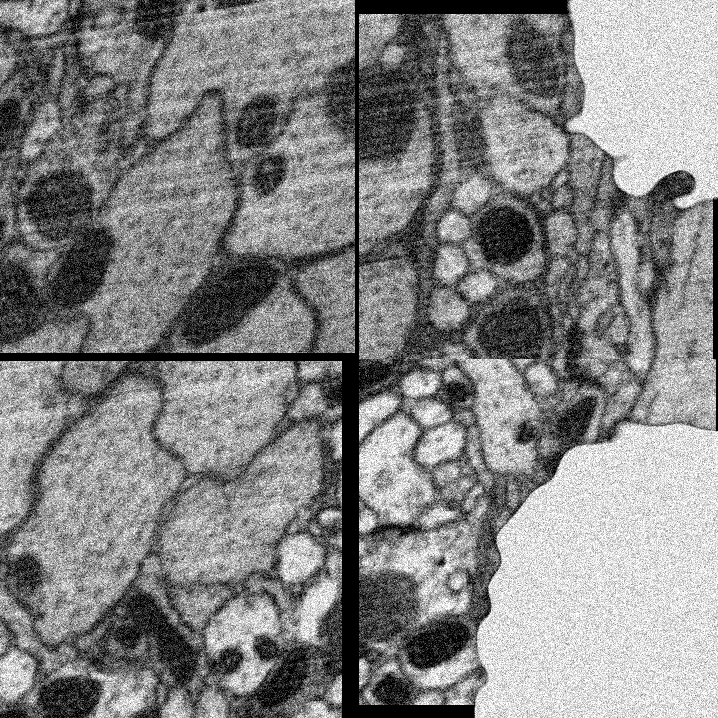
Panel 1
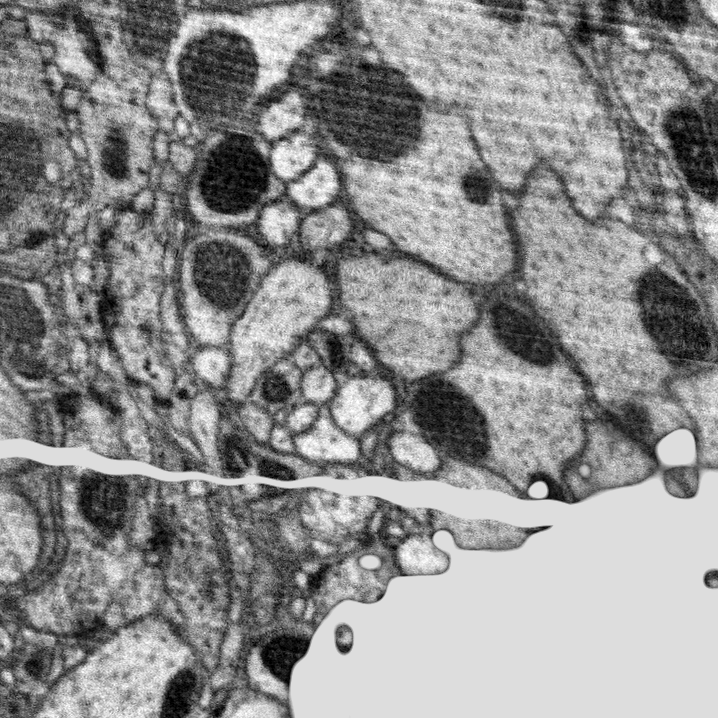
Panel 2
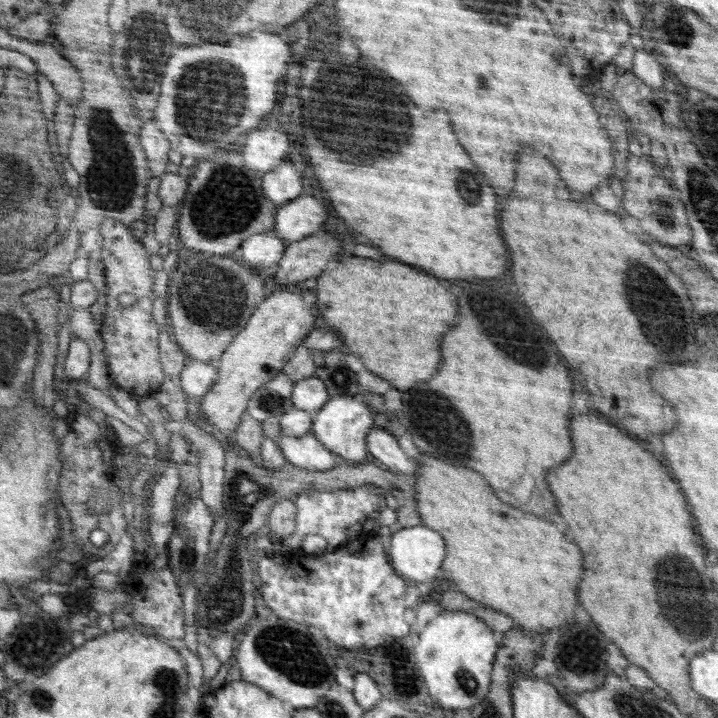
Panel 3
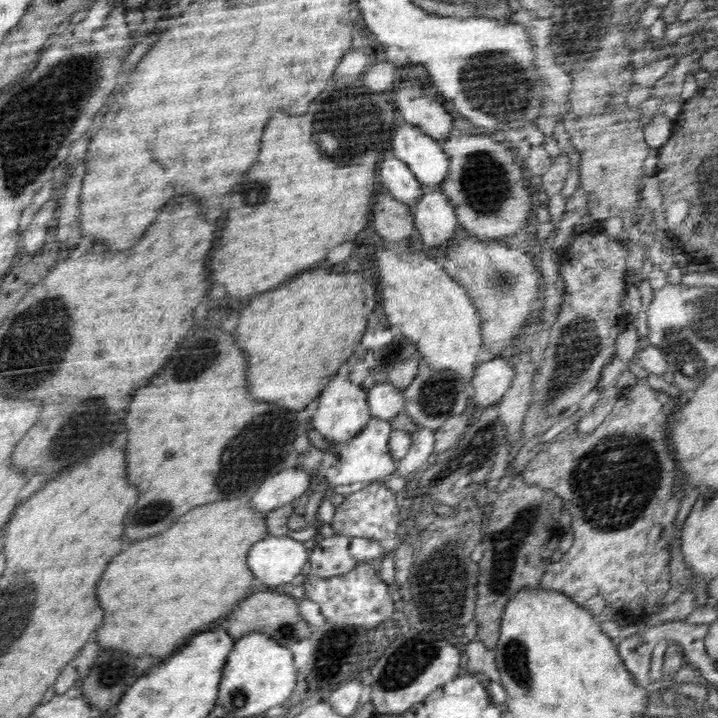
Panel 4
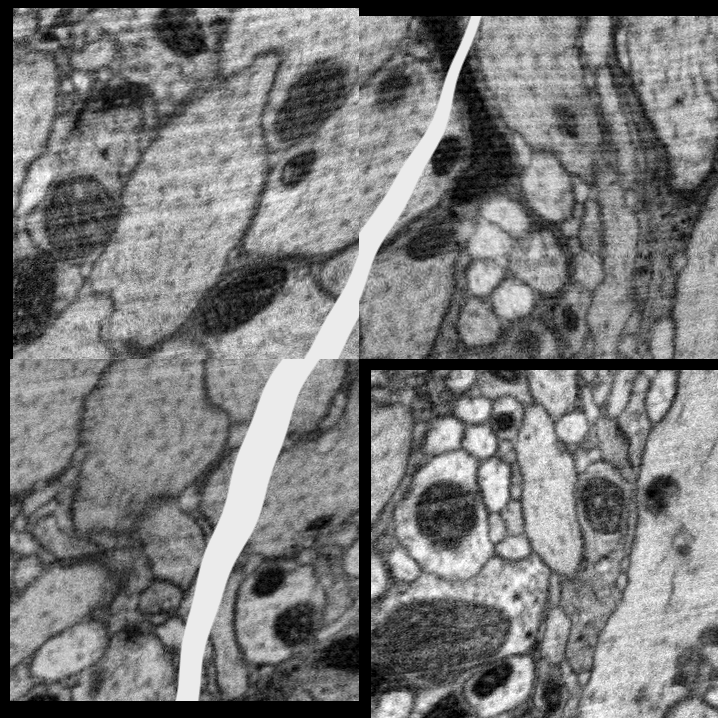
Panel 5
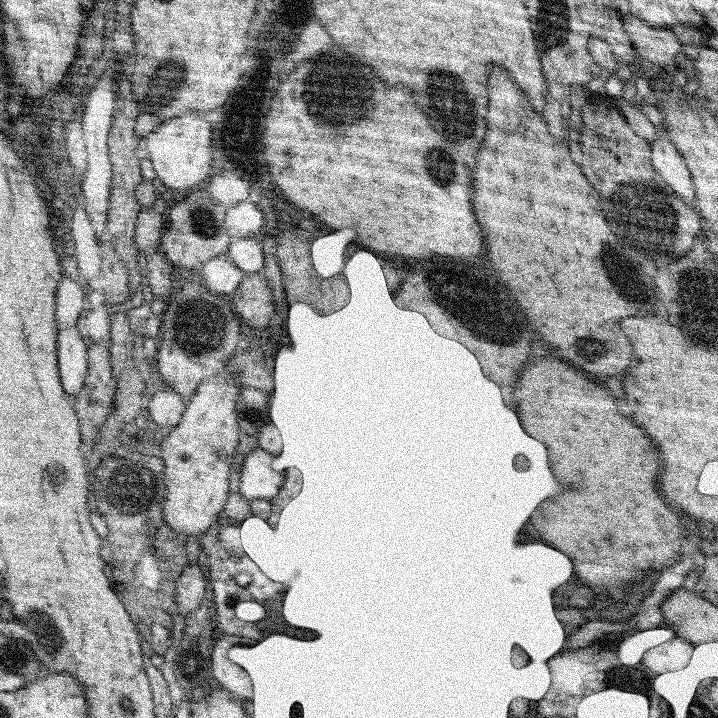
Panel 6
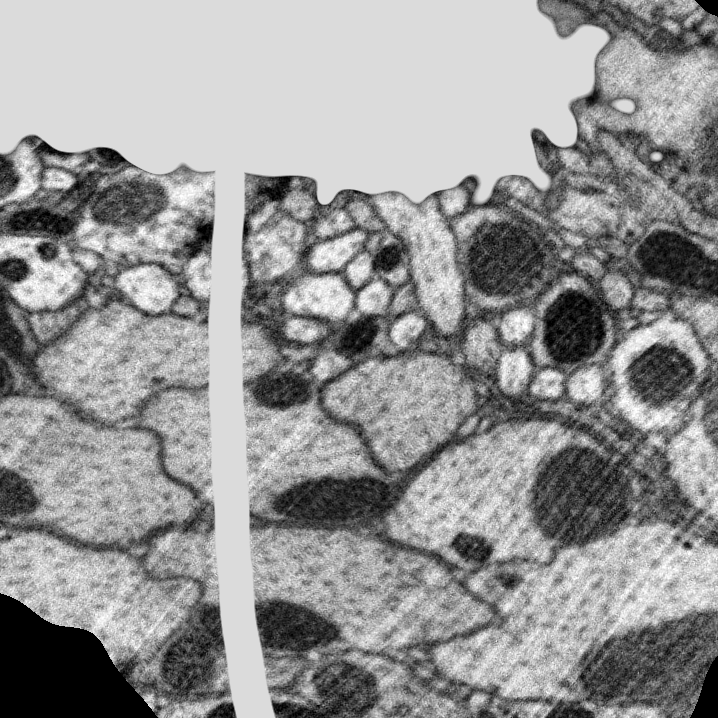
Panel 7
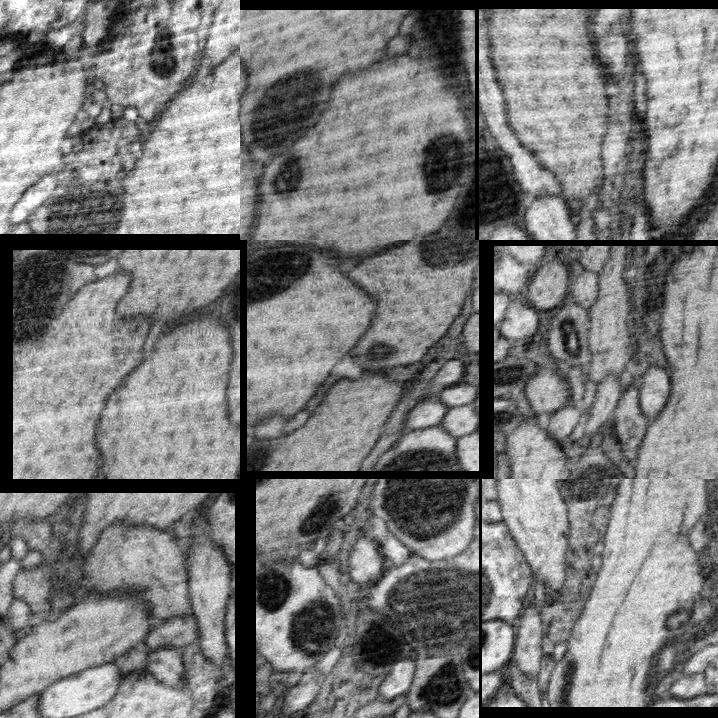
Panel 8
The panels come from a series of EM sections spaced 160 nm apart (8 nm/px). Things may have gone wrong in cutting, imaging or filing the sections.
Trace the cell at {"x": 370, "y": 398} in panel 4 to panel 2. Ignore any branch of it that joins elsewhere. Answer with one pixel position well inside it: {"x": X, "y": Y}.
{"x": 319, "y": 384}

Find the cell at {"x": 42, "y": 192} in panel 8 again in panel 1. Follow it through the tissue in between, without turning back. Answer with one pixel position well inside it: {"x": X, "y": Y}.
{"x": 45, "y": 121}

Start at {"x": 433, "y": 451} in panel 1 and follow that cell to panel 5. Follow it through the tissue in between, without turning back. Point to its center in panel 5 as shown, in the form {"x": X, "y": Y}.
{"x": 493, "y": 478}

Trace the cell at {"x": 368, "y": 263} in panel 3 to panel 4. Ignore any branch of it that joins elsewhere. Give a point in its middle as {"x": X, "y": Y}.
{"x": 297, "y": 338}

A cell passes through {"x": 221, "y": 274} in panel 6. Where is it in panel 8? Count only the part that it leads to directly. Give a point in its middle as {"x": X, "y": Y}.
{"x": 520, "y": 322}

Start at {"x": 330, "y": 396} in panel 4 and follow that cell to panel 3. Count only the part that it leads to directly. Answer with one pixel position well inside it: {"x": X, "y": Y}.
{"x": 343, "y": 424}

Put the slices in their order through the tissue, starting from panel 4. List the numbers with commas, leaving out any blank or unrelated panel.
4, 2, 3, 7, 1, 6, 5, 8

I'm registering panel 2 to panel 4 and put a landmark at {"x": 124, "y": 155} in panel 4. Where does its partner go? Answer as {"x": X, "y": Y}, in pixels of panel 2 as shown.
{"x": 597, "y": 145}

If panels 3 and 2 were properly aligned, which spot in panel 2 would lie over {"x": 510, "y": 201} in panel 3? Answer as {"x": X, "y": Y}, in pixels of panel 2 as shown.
{"x": 510, "y": 196}

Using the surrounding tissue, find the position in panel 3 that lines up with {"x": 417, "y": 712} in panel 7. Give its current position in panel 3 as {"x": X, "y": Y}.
{"x": 637, "y": 146}

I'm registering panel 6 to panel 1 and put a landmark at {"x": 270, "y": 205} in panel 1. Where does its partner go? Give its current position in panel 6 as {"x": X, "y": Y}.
{"x": 448, "y": 208}

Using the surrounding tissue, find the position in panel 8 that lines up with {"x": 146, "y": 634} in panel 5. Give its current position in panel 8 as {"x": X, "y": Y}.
{"x": 146, "y": 679}

